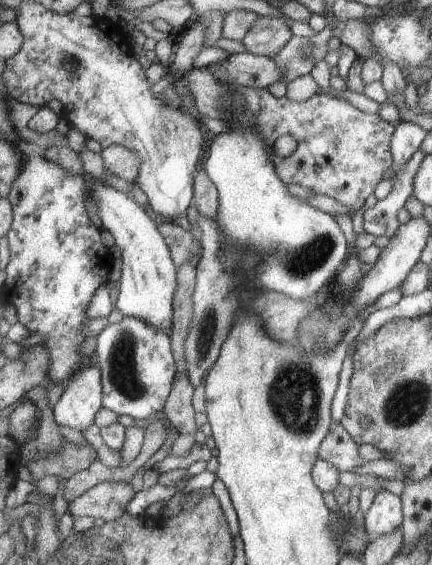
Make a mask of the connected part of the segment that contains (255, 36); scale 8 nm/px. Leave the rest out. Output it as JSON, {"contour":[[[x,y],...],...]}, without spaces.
{"contour":[[[259,16],[249,28],[242,44],[245,52],[263,55],[272,59],[285,48],[293,32],[285,20],[277,17]]]}

